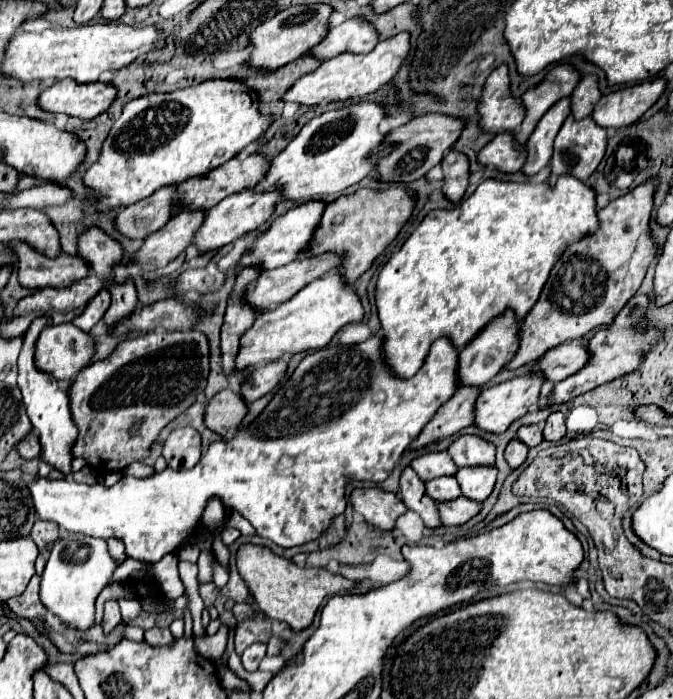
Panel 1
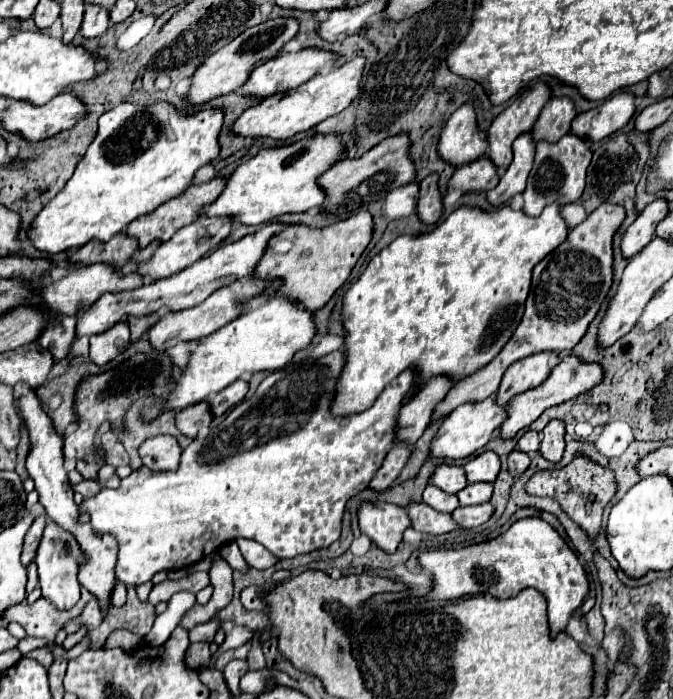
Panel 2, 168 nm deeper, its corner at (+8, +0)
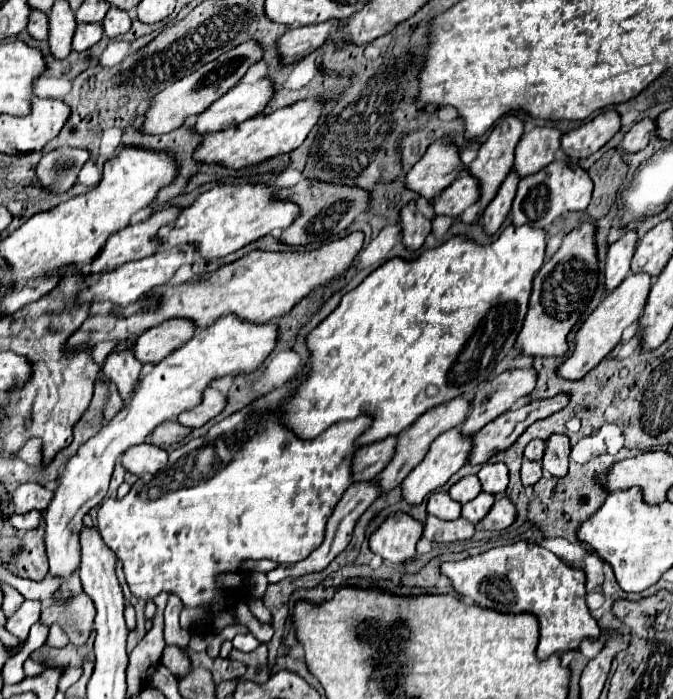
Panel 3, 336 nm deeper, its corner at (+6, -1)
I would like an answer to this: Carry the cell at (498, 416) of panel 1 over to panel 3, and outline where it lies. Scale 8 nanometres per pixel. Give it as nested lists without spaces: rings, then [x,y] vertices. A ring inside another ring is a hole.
[[[454,427],[454,429],[446,431],[446,433],[442,433],[438,439],[434,439],[428,453],[426,453],[426,457],[402,481],[402,499],[406,503],[410,503],[410,505],[420,505],[426,495],[440,489],[466,463],[468,453],[470,453],[470,443],[472,443],[472,437],[462,437],[458,427]]]

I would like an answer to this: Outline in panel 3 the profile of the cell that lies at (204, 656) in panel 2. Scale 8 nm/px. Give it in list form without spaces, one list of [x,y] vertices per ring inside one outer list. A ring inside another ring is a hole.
[[[166,647],[166,649],[164,649],[164,655],[162,655],[162,661],[164,661],[164,665],[166,665],[176,677],[182,677],[182,675],[186,675],[186,673],[192,669],[192,665],[188,663],[188,657],[186,657],[184,651],[180,651],[178,647]]]

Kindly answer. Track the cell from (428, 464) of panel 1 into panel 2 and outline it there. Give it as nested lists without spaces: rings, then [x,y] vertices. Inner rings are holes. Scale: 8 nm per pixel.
[[[436,464],[430,482],[448,494],[456,494],[456,490],[462,490],[468,484],[464,470],[460,466],[448,466],[448,464]]]

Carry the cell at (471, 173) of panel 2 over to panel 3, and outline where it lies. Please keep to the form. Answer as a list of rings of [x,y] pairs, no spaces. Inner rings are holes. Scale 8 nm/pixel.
[[[462,171],[460,177],[446,187],[440,197],[434,201],[434,213],[436,215],[448,215],[448,217],[460,217],[464,209],[474,205],[480,199],[480,187],[478,181]]]

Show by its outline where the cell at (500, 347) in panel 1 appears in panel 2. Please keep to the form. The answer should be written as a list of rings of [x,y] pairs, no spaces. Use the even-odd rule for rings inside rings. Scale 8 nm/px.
[[[446,374],[428,378],[422,390],[414,398],[410,398],[410,402],[400,410],[396,428],[398,442],[406,440],[408,444],[414,444],[422,436],[422,432],[430,424],[434,408],[446,398],[446,394],[454,388],[454,384],[456,382]]]

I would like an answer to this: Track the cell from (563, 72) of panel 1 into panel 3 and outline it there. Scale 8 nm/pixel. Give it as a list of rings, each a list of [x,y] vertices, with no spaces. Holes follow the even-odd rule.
[[[506,115],[496,123],[486,143],[482,143],[476,161],[468,165],[468,173],[478,181],[482,209],[496,197],[498,187],[512,171],[514,149],[522,137],[522,121],[516,115]]]

